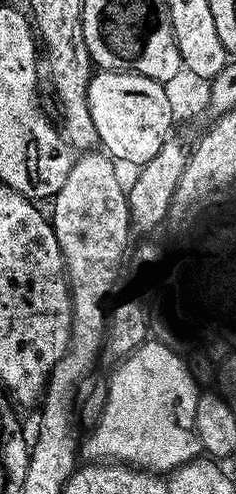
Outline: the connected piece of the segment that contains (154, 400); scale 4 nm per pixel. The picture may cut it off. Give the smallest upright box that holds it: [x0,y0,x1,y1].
[81,340,201,472]

